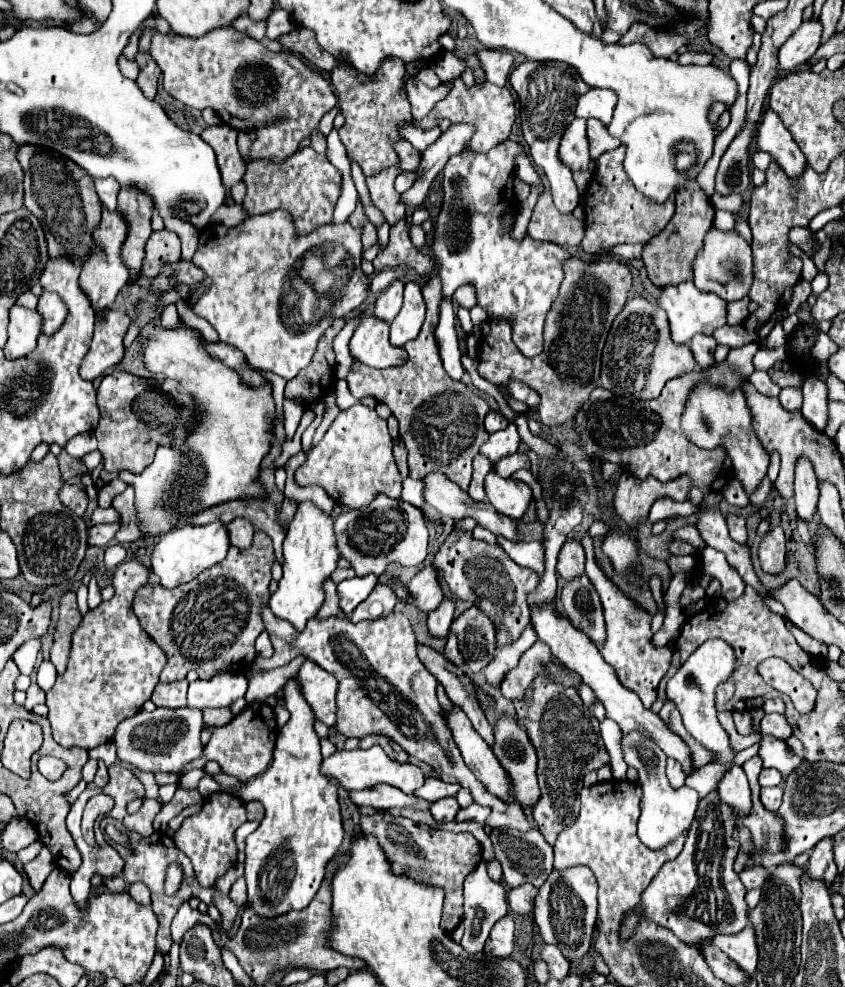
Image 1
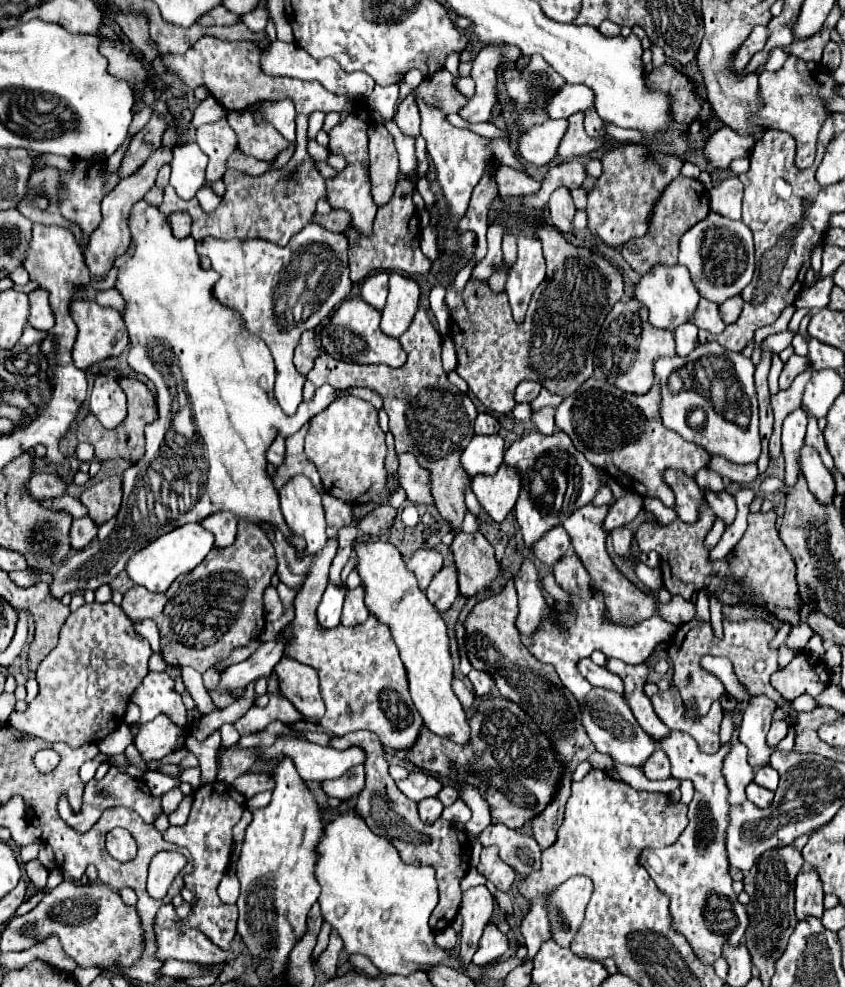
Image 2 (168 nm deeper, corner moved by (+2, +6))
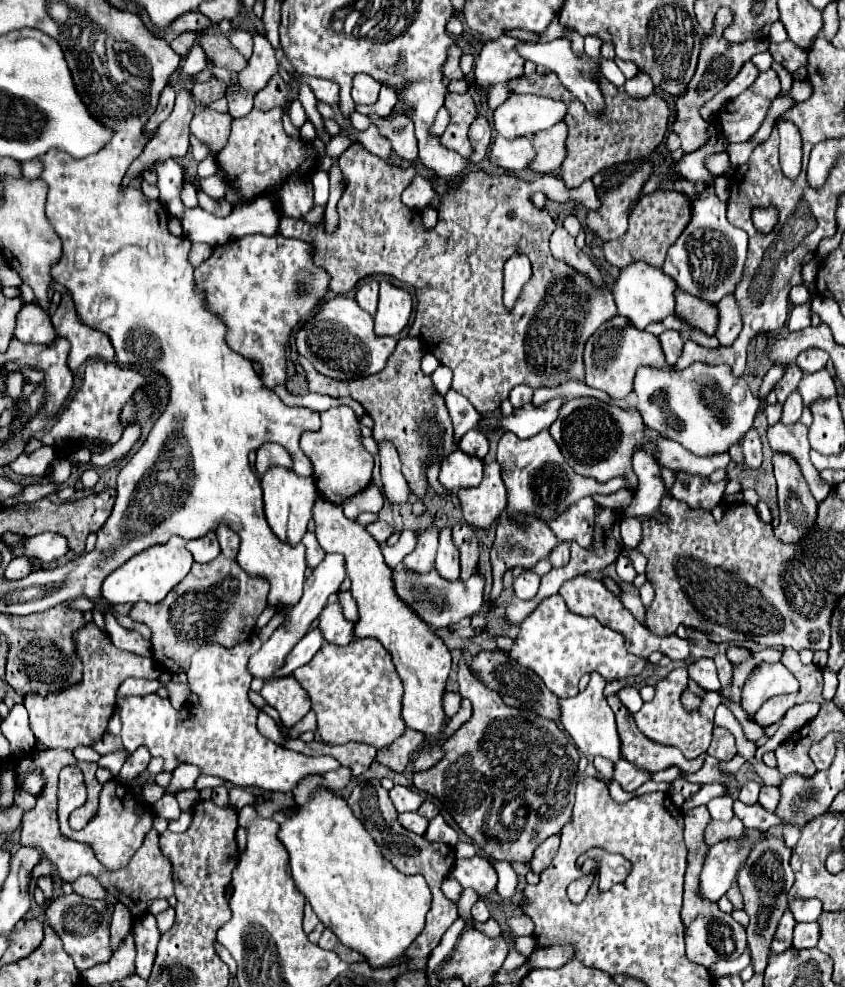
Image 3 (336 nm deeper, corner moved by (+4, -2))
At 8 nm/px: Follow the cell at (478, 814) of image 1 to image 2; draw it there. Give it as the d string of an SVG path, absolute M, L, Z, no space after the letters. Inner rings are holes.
M457 799L453 805L449 805L449 807L443 809L441 817L447 819L449 823L455 823L455 825L457 823L467 823L471 819L471 811L469 811L469 807L461 799Z

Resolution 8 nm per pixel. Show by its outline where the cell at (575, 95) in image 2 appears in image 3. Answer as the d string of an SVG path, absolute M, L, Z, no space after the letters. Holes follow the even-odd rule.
M511 95L495 109L493 127L501 137L513 139L553 127L563 121L563 115L567 115L563 101L539 95Z

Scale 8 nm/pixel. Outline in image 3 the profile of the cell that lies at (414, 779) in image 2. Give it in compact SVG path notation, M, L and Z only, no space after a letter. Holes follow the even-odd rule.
M395 785L391 791L391 801L395 803L395 809L399 813L405 813L405 811L417 811L423 803L423 797L419 795L419 791L411 789L411 787L403 787L403 785Z

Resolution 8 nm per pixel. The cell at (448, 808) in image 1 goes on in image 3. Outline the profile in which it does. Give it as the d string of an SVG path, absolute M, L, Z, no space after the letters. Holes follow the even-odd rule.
M417 811L401 813L401 815L399 815L399 821L401 821L403 827L407 827L409 831L413 831L413 833L417 833L417 835L425 835L427 823L429 823L429 819L423 817L423 815L419 815Z

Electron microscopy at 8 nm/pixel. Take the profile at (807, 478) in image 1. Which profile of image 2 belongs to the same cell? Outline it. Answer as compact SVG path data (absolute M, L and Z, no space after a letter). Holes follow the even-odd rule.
M795 409L787 415L783 421L783 455L785 455L785 485L791 487L801 473L797 469L797 449L801 443L805 443L805 427L807 427L807 415L801 409Z

